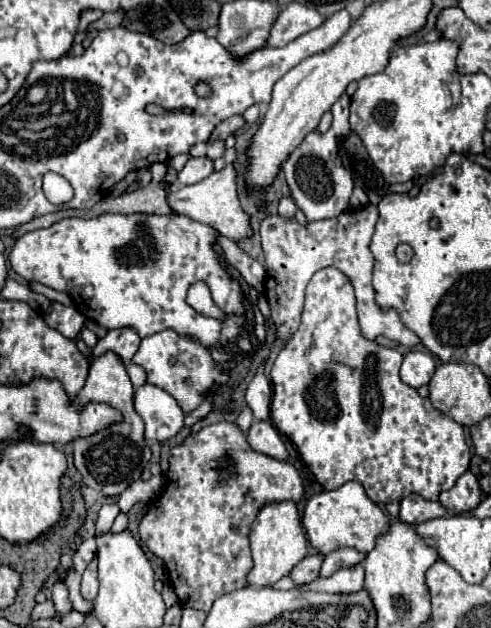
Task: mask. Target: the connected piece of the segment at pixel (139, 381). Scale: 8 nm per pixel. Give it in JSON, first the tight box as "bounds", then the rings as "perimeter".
{"bounds":[127,363,147,389],"perimeter":[[[131,363],[131,365],[127,367],[127,373],[129,373],[131,383],[133,383],[133,387],[135,387],[135,389],[147,383],[147,373],[145,373],[145,369],[143,369],[143,367],[139,367],[139,365],[133,365],[133,363]]]}

